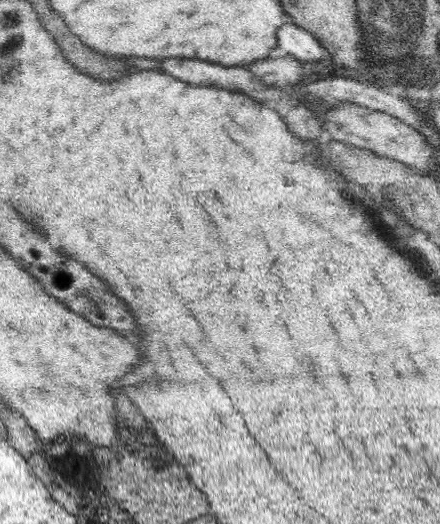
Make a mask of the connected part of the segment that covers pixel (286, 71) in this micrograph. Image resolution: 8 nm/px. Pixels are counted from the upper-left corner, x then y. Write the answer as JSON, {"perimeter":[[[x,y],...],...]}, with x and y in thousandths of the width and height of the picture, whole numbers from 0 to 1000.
{"perimeter":[[[655,103],[645,109],[607,109],[602,115],[575,116],[564,130],[609,164],[648,168],[675,162],[700,137],[684,120],[686,116]]]}

